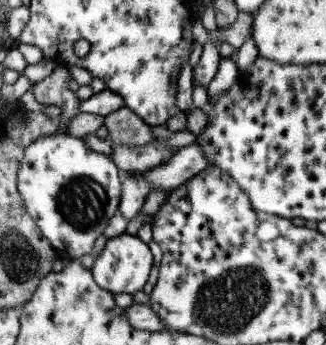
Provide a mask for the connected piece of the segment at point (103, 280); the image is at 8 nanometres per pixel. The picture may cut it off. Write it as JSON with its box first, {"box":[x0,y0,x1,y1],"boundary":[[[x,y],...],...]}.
{"box":[90,232,153,294],"boundary":[[[127,232],[108,238],[101,252],[94,256],[90,271],[95,284],[111,294],[131,294],[142,290],[152,267],[153,255],[136,235]]]}

